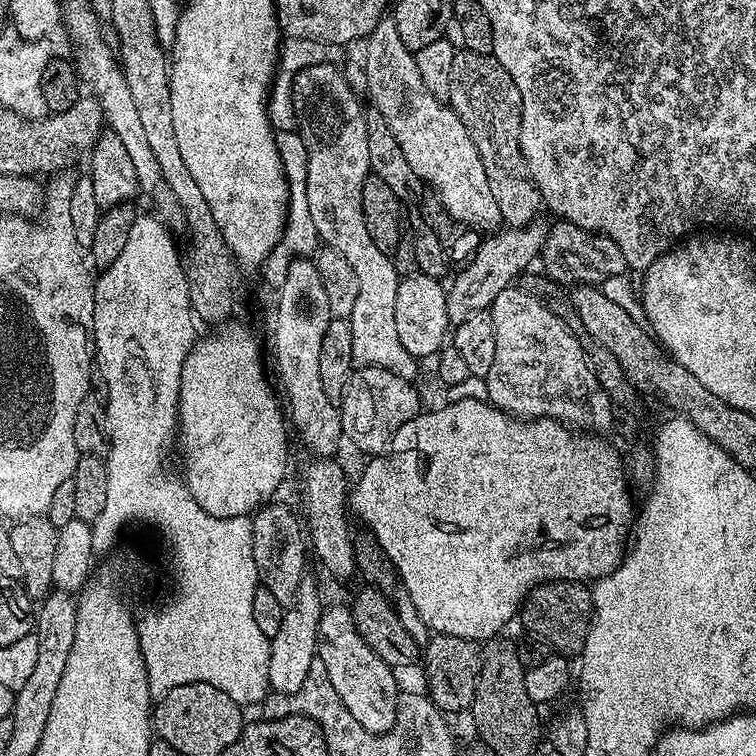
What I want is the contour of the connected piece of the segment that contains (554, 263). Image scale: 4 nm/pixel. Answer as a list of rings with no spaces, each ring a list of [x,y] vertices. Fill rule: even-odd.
[[[555,221],[549,227],[548,236],[544,239],[544,248],[540,255],[540,262],[545,275],[564,286],[578,284],[601,285],[613,275],[620,275],[627,271],[627,264],[622,258],[618,244],[612,238],[600,233],[587,231],[585,228],[568,221]]]

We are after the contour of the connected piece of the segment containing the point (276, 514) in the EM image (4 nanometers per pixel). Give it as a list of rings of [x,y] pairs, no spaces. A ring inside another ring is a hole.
[[[269,502],[257,508],[254,515],[251,517],[252,537],[254,538],[254,566],[256,567],[256,569],[258,570],[258,574],[260,575],[260,584],[262,585],[262,587],[264,587],[266,590],[270,590],[270,594],[274,594],[274,598],[278,598],[278,602],[280,604],[287,606],[292,603],[292,600],[298,594],[298,586],[300,585],[301,581],[306,578],[306,572],[304,572],[304,548],[306,552],[306,536],[305,533],[302,531],[302,524],[301,521],[298,519],[298,516],[298,521],[296,521],[295,514],[292,513],[286,505],[276,503],[277,502]]]

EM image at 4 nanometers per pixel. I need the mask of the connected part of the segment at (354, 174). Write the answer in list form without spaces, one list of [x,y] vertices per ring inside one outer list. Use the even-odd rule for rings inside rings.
[[[332,62],[306,66],[290,80],[290,92],[298,98],[298,112],[304,118],[304,125],[298,131],[306,142],[306,199],[310,201],[310,215],[314,218],[314,226],[318,230],[320,240],[327,247],[338,250],[350,266],[354,266],[354,274],[358,274],[358,298],[354,302],[354,310],[348,320],[350,334],[354,334],[353,365],[362,368],[385,368],[398,378],[415,381],[417,357],[411,356],[402,346],[398,338],[398,329],[394,323],[394,298],[398,295],[398,286],[402,277],[392,265],[389,253],[378,250],[374,246],[374,238],[366,230],[366,218],[362,214],[362,182],[370,174],[368,168],[372,164],[372,144],[368,141],[368,120],[364,117],[364,108],[356,97],[348,80],[332,65]]]

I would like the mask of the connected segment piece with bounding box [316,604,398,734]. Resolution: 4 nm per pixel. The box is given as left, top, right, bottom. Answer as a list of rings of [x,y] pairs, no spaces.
[[[336,604],[333,608],[325,607],[318,622],[318,638],[316,639],[316,655],[326,666],[326,674],[330,674],[330,683],[342,698],[342,706],[350,710],[351,716],[365,730],[377,734],[388,732],[396,724],[396,688],[397,673],[358,634],[354,626],[351,607]]]

